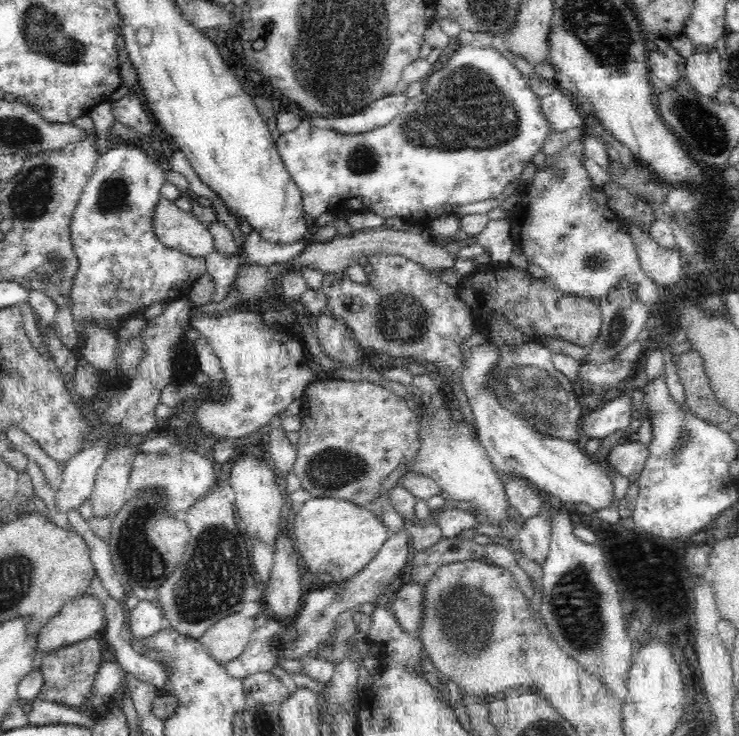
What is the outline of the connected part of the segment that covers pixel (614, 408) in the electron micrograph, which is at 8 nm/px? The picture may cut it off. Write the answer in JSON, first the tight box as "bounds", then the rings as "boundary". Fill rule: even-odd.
{"bounds":[582,394,633,440],"boundary":[[[622,394],[622,396],[616,396],[614,399],[609,400],[607,403],[602,406],[602,408],[598,408],[598,410],[592,410],[583,418],[582,421],[582,438],[586,438],[586,440],[591,439],[604,439],[608,434],[612,434],[612,432],[616,432],[618,428],[626,428],[630,425],[632,421],[632,412],[633,412],[633,404],[632,397],[630,395]]]}

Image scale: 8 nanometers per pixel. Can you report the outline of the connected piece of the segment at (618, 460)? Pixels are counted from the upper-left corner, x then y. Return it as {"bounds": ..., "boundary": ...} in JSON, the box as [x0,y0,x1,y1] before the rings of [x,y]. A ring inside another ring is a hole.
{"bounds":[609,442,649,483],"boundary":[[[638,442],[618,444],[609,455],[609,462],[623,477],[636,483],[649,456],[649,446]]]}

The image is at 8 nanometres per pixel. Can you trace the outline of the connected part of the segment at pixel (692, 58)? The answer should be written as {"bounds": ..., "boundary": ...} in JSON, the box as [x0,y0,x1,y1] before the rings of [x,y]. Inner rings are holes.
{"bounds":[684,48,723,98],"boundary":[[[698,48],[686,59],[684,76],[700,95],[715,98],[723,85],[721,80],[721,55],[714,48]]]}

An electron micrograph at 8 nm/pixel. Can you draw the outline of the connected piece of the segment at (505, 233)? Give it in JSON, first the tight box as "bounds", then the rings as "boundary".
{"bounds":[476,220,515,264],"boundary":[[[489,220],[486,228],[476,234],[476,242],[486,248],[486,252],[496,264],[508,264],[508,258],[515,246],[512,236],[512,224],[509,220]]]}

